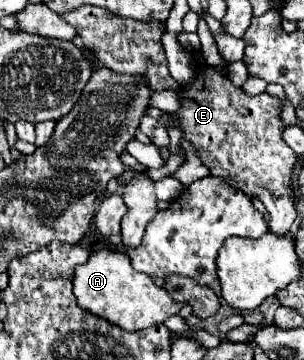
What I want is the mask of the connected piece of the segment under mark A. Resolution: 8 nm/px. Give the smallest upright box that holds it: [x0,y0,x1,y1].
[73,250,181,332]

